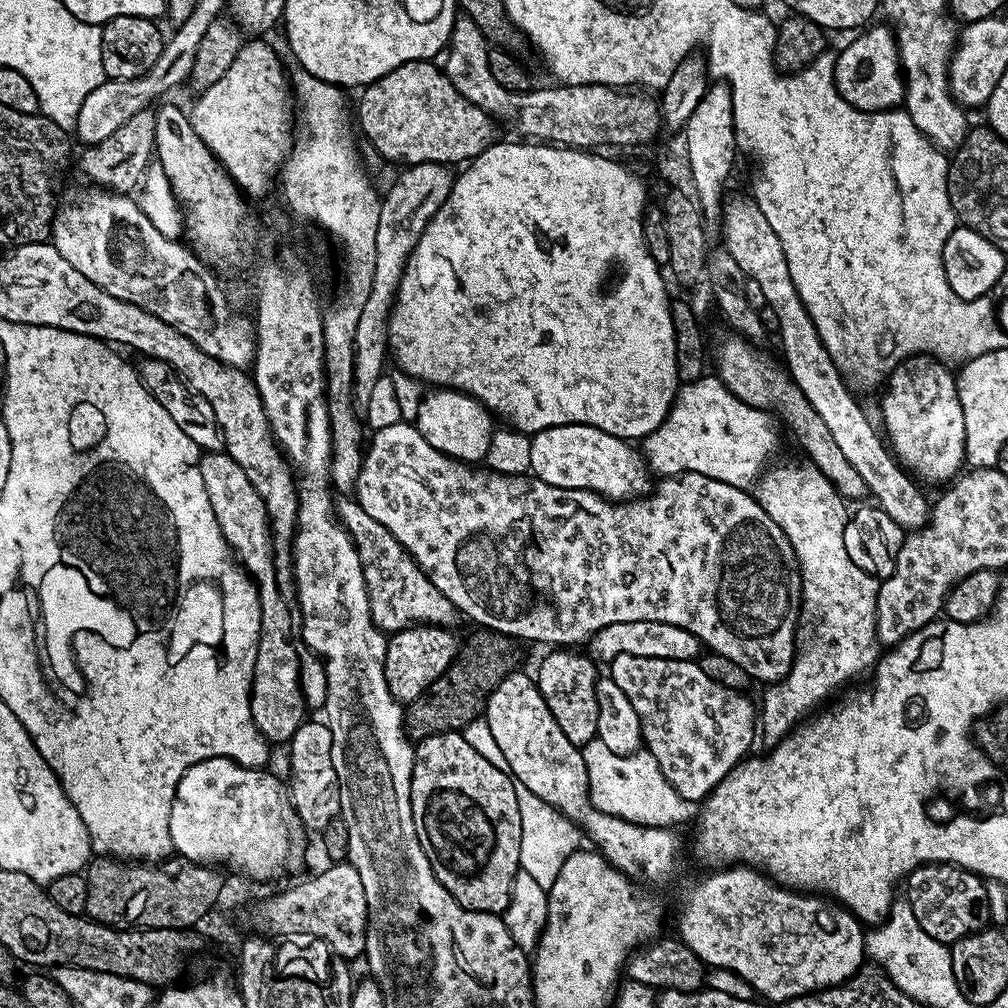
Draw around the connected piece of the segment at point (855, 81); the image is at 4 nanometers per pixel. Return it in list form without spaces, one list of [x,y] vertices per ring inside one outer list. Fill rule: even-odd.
[[[869,27],[853,35],[856,37],[836,56],[834,78],[838,94],[842,94],[850,106],[863,112],[891,112],[904,103],[904,78],[900,70],[896,37],[892,35],[891,27],[883,27]]]

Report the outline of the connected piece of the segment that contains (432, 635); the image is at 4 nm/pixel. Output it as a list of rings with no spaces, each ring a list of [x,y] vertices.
[[[418,624],[411,629],[412,640],[396,638],[389,643],[386,650],[386,670],[384,671],[386,674],[386,686],[390,686],[390,694],[394,694],[394,698],[399,700],[401,704],[407,706],[413,700],[418,699],[439,676],[444,675],[445,670],[456,660],[456,655],[460,653],[462,644],[459,639],[456,641],[456,636],[452,631],[453,629],[448,626]]]

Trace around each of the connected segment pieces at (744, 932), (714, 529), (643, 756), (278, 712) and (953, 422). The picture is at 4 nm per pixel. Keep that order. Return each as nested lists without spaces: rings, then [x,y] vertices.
[[[724,866],[719,870],[709,872],[712,872],[709,876],[704,876],[697,884],[689,886],[688,893],[685,894],[684,901],[680,904],[680,932],[678,932],[678,938],[683,944],[690,946],[690,950],[694,950],[694,954],[698,954],[698,958],[709,969],[725,968],[726,970],[734,970],[734,974],[743,978],[761,1001],[773,1000],[776,1006],[783,1006],[787,1000],[793,1000],[799,996],[808,996],[811,992],[822,992],[825,988],[838,988],[865,967],[865,925],[861,924],[860,919],[853,912],[849,912],[843,904],[831,898],[825,898],[820,894],[805,894],[790,888],[781,888],[772,877],[765,876],[763,872],[751,866]]]
[[[412,422],[386,426],[385,429],[373,431],[371,436],[372,441],[367,441],[361,459],[355,500],[360,503],[362,510],[366,510],[366,514],[370,514],[370,518],[374,518],[374,522],[382,522],[382,526],[390,530],[392,537],[412,555],[434,586],[438,586],[438,590],[450,598],[457,613],[464,615],[465,612],[473,620],[473,625],[489,628],[492,632],[500,632],[520,642],[537,640],[540,644],[552,644],[548,646],[580,646],[591,640],[592,635],[604,626],[614,626],[614,622],[670,622],[670,626],[682,626],[682,630],[690,630],[690,634],[697,636],[705,649],[742,666],[753,681],[764,680],[765,685],[775,684],[783,681],[784,675],[792,669],[798,647],[798,621],[802,616],[800,564],[778,522],[774,522],[774,518],[762,510],[751,491],[718,482],[718,478],[706,478],[706,474],[683,472],[681,476],[657,479],[650,494],[643,498],[613,502],[590,490],[550,486],[528,474],[502,476],[487,471],[479,472],[476,469],[479,467],[453,460],[434,450],[434,446],[422,438]]]
[[[595,739],[583,745],[582,751],[588,771],[588,793],[592,804],[598,810],[602,810],[602,814],[610,814],[614,818],[622,818],[626,822],[634,822],[647,828],[672,828],[677,826],[676,824],[682,823],[683,820],[691,821],[697,815],[697,801],[682,798],[682,794],[678,794],[674,790],[674,786],[670,786],[670,782],[666,782],[654,754],[650,754],[647,750],[623,756],[614,754],[614,750],[609,750],[601,740]]]
[[[224,450],[204,452],[200,457],[200,469],[202,482],[206,482],[206,494],[210,498],[210,510],[214,510],[221,537],[241,569],[254,581],[256,593],[260,595],[260,637],[256,643],[250,694],[252,721],[265,740],[284,746],[305,723],[306,707],[300,689],[301,653],[296,652],[296,644],[292,641],[294,612],[288,609],[289,601],[280,592],[276,581],[267,508],[244,470]]]
[[[909,356],[889,375],[883,389],[884,400],[879,401],[884,414],[883,431],[897,461],[913,477],[932,484],[951,481],[966,464],[966,421],[962,418],[962,402],[958,402],[956,376],[948,372],[951,372],[949,365],[930,356]]]

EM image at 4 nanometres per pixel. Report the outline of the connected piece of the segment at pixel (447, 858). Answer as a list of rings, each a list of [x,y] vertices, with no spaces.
[[[463,731],[428,736],[415,745],[415,750],[410,782],[414,830],[418,834],[418,842],[422,842],[422,850],[426,850],[438,882],[442,882],[442,886],[446,886],[450,895],[466,910],[500,916],[510,906],[514,878],[521,871],[522,817],[513,777],[478,754],[466,742]]]

